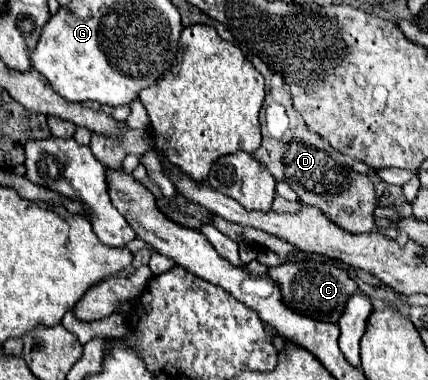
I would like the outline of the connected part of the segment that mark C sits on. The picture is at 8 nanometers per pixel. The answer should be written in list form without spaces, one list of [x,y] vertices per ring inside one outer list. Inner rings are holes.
[[[285,262],[281,266],[269,268],[267,276],[279,284],[283,304],[297,314],[303,314],[313,320],[337,324],[345,312],[345,304],[353,294],[359,292],[357,282],[343,268],[335,268],[329,264],[313,264],[313,262]]]

